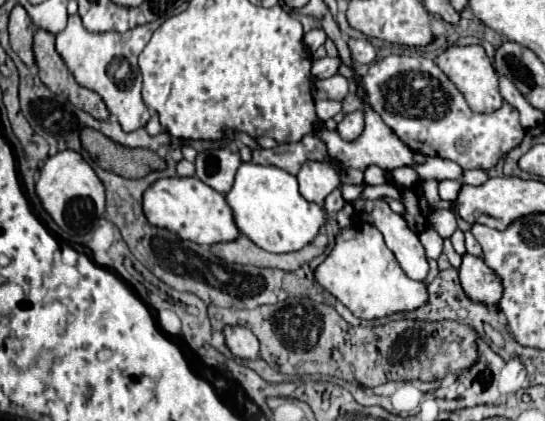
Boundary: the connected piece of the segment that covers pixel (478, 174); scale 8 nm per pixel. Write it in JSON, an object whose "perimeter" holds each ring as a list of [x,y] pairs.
{"perimeter":[[[467,170],[461,178],[463,184],[469,184],[469,186],[481,186],[483,182],[487,182],[487,174],[483,170]]]}

